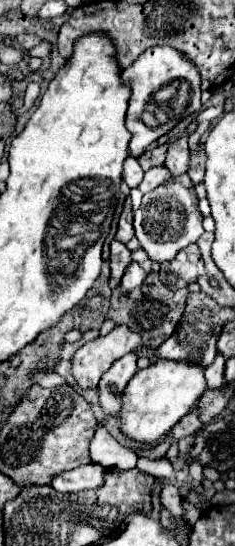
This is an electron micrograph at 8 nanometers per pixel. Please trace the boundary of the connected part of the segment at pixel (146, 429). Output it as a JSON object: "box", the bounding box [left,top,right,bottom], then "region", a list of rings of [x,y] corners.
{"box":[119,359,207,443],"region":[[[157,359],[151,367],[137,371],[129,381],[123,393],[123,409],[119,413],[121,429],[137,443],[155,443],[197,405],[205,391],[207,379],[201,363]]]}

